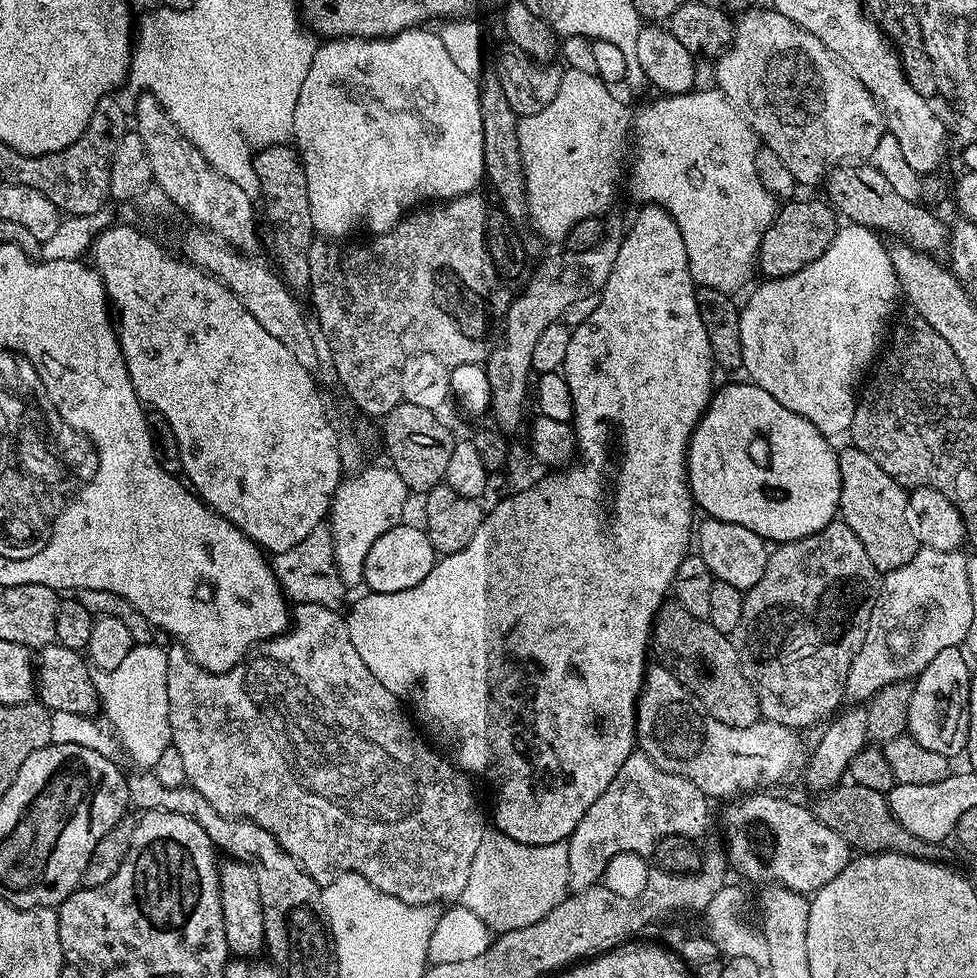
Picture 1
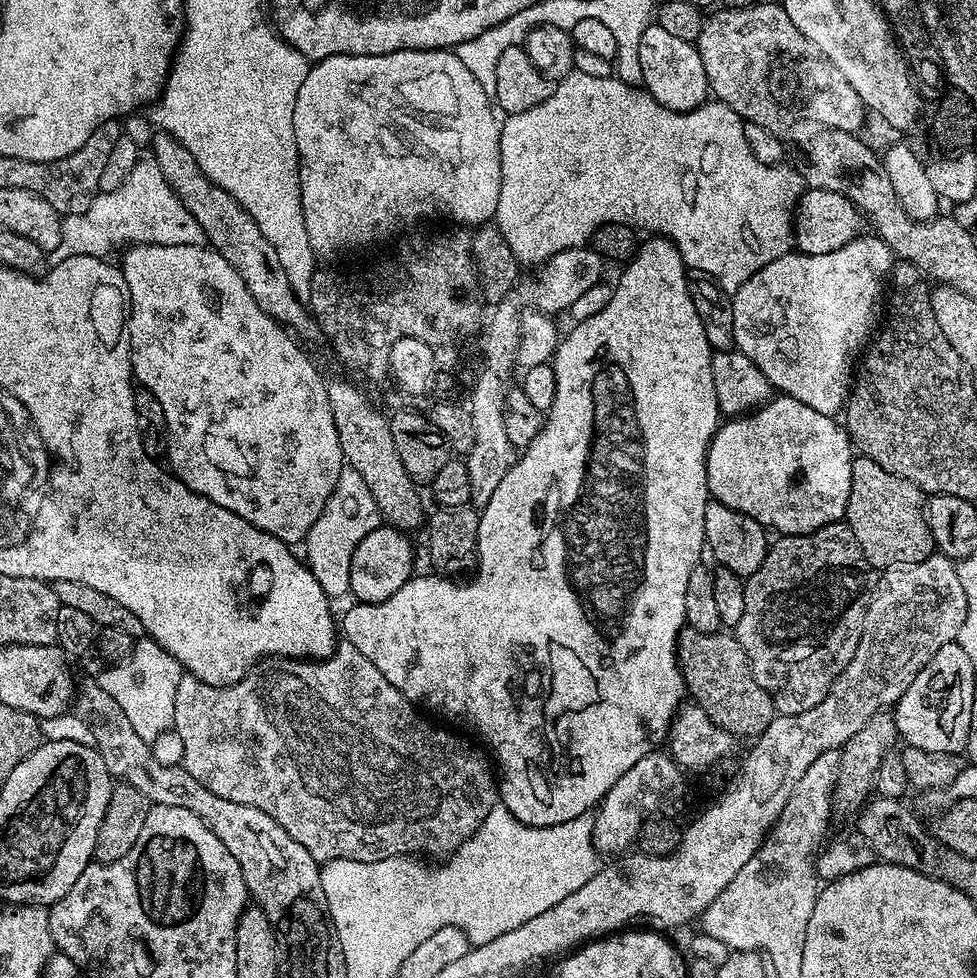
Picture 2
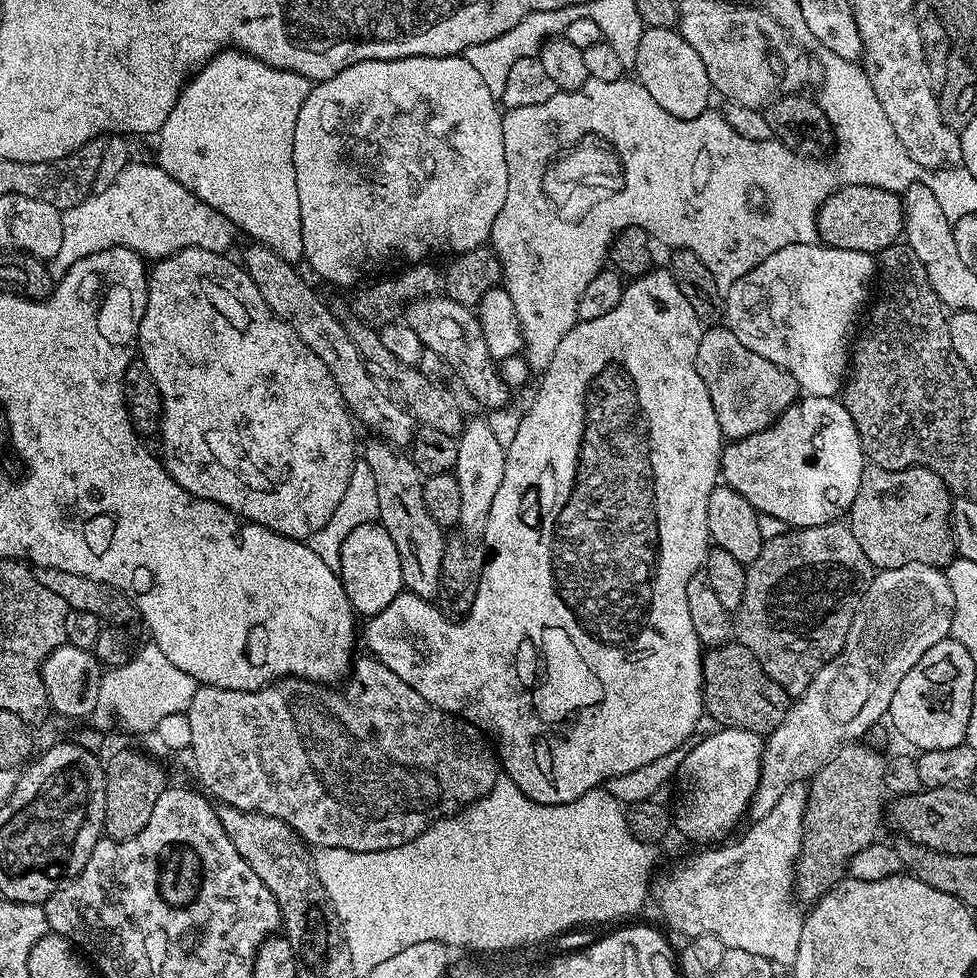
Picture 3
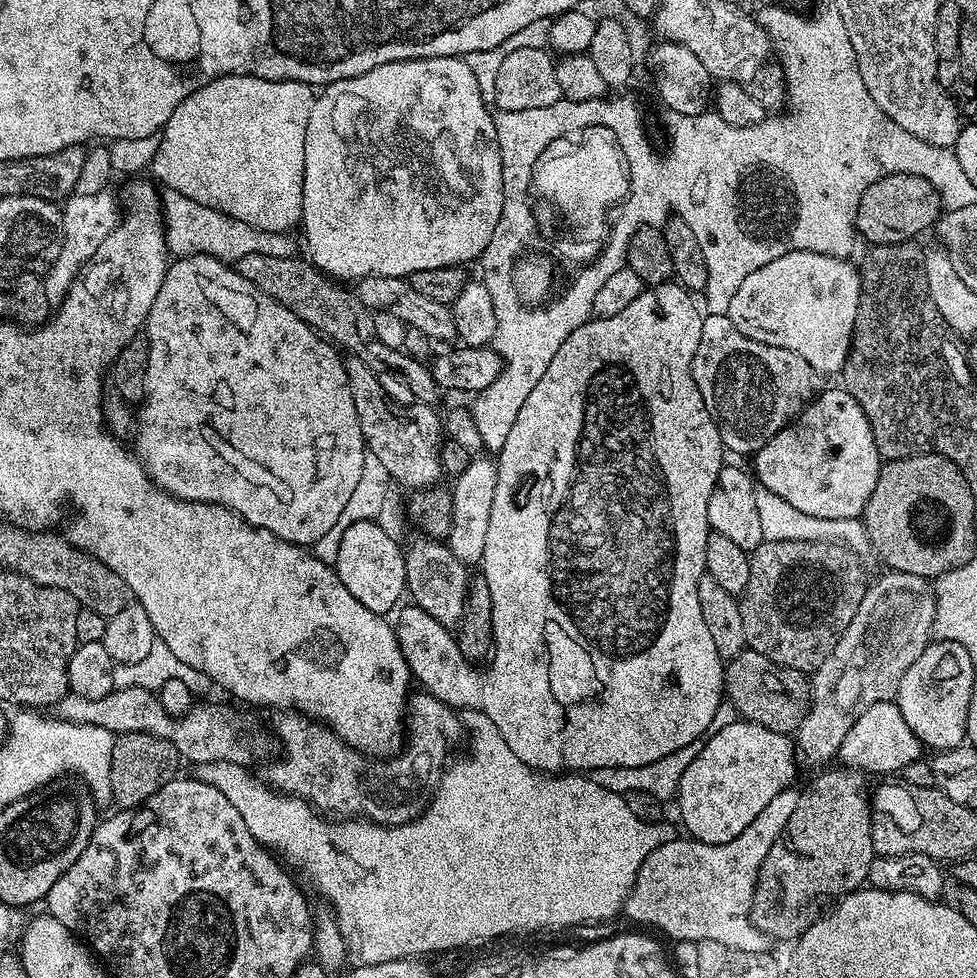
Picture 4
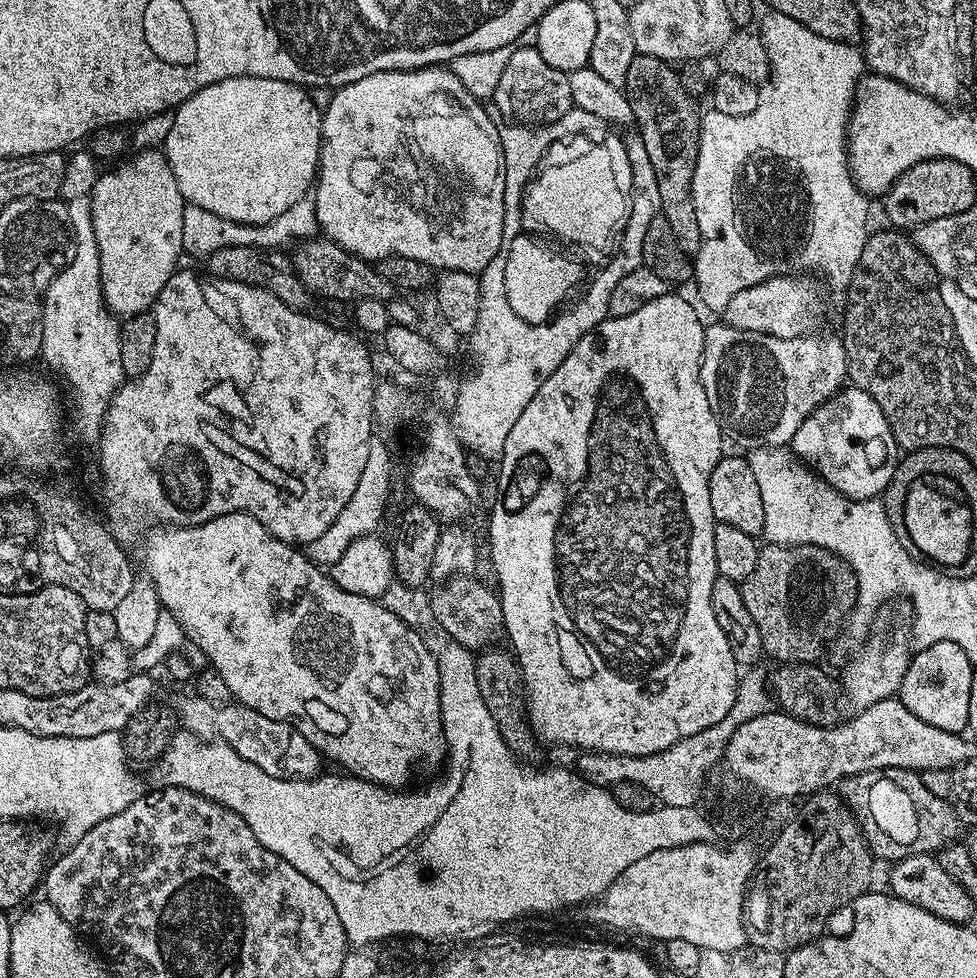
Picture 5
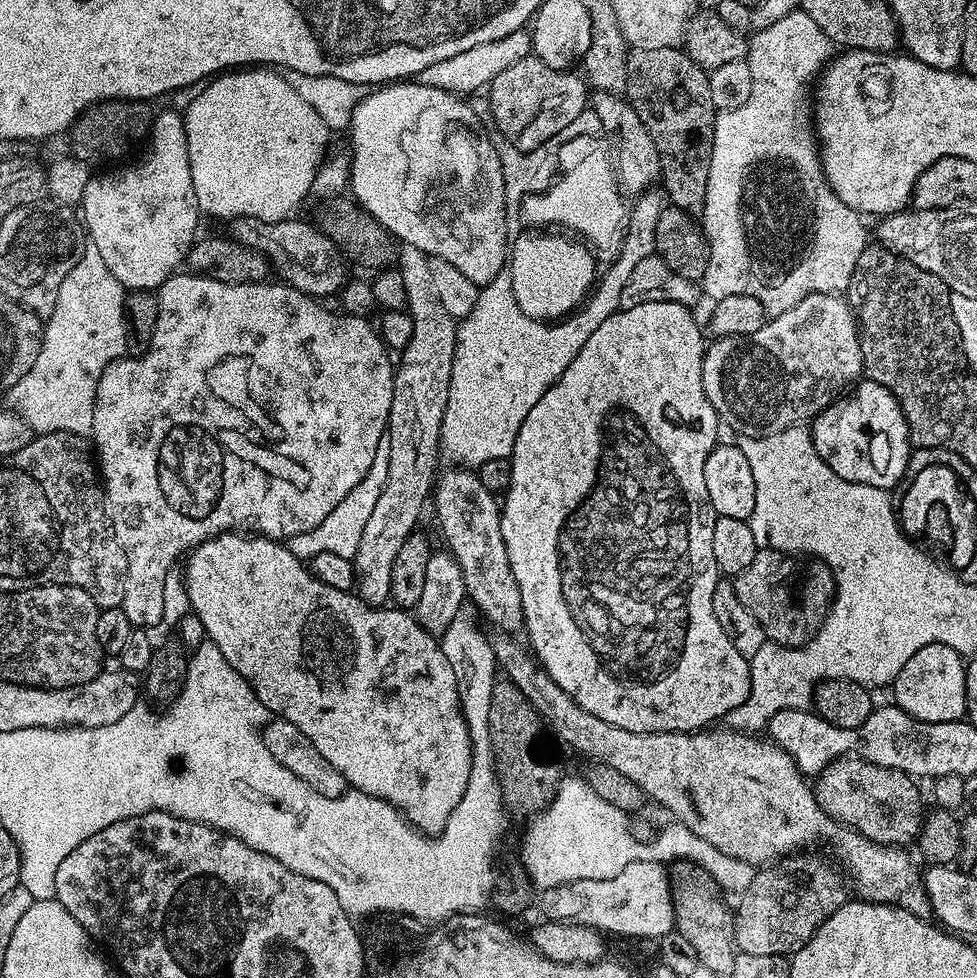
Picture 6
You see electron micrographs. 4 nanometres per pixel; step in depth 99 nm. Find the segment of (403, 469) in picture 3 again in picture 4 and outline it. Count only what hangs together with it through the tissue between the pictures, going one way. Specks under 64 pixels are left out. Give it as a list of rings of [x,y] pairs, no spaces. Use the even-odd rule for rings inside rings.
[[[415,538],[416,540],[412,540],[409,544],[406,544],[404,548],[404,561],[406,562],[406,592],[410,597],[412,595],[411,603],[415,605],[415,607],[421,608],[426,614],[430,614],[430,618],[434,618],[440,624],[445,626],[456,626],[459,625],[460,619],[464,617],[464,598],[468,591],[468,582],[470,579],[469,569],[465,564],[461,562],[458,558],[454,558],[454,554],[448,549],[447,543],[438,541],[438,540],[429,540],[427,538]]]

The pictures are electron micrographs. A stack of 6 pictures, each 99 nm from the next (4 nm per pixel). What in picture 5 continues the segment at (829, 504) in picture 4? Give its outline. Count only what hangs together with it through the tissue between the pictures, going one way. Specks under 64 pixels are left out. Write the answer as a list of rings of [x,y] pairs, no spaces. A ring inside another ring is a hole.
[[[855,386],[841,387],[836,395],[812,411],[810,418],[798,426],[798,434],[794,434],[790,448],[820,479],[849,498],[874,498],[883,493],[892,481],[898,463],[896,439],[886,422],[886,414],[882,414],[882,406],[874,402],[869,392]]]

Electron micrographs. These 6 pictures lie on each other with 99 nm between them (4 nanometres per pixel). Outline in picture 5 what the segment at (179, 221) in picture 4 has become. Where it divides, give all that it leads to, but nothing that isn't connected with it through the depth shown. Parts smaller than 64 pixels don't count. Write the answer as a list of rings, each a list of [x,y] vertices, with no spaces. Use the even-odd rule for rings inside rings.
[[[306,195],[286,214],[282,214],[277,220],[271,220],[269,224],[239,224],[230,222],[230,218],[218,218],[211,210],[202,210],[202,206],[188,204],[182,214],[182,246],[187,255],[206,258],[214,254],[216,250],[222,250],[228,246],[250,246],[251,248],[271,248],[284,250],[297,242],[303,242],[317,235],[320,223],[316,217],[316,201],[311,195]]]

